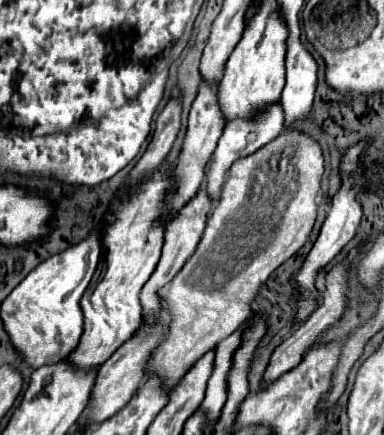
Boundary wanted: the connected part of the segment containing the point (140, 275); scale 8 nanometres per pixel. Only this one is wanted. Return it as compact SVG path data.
M161 164L159 170L139 188L137 194L115 202L113 212L105 216L107 226L103 228L103 252L99 266L93 274L89 288L81 298L83 310L83 334L77 348L71 352L69 362L77 370L97 370L115 350L133 338L143 322L143 308L139 304L139 290L155 270L159 262L161 246L163 246L163 228L157 222L159 216L165 212L165 192L169 182L171 166Z

